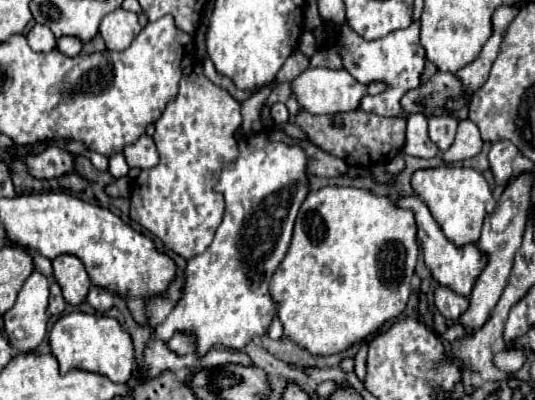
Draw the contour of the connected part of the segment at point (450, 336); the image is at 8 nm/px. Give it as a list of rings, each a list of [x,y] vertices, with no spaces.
[[[456,321],[456,323],[454,323],[454,325],[452,325],[452,327],[450,327],[450,329],[444,333],[444,339],[448,339],[450,343],[454,343],[456,339],[464,337],[464,335],[466,335],[466,331],[468,331],[468,329],[466,329],[466,327],[464,327],[460,321]]]

